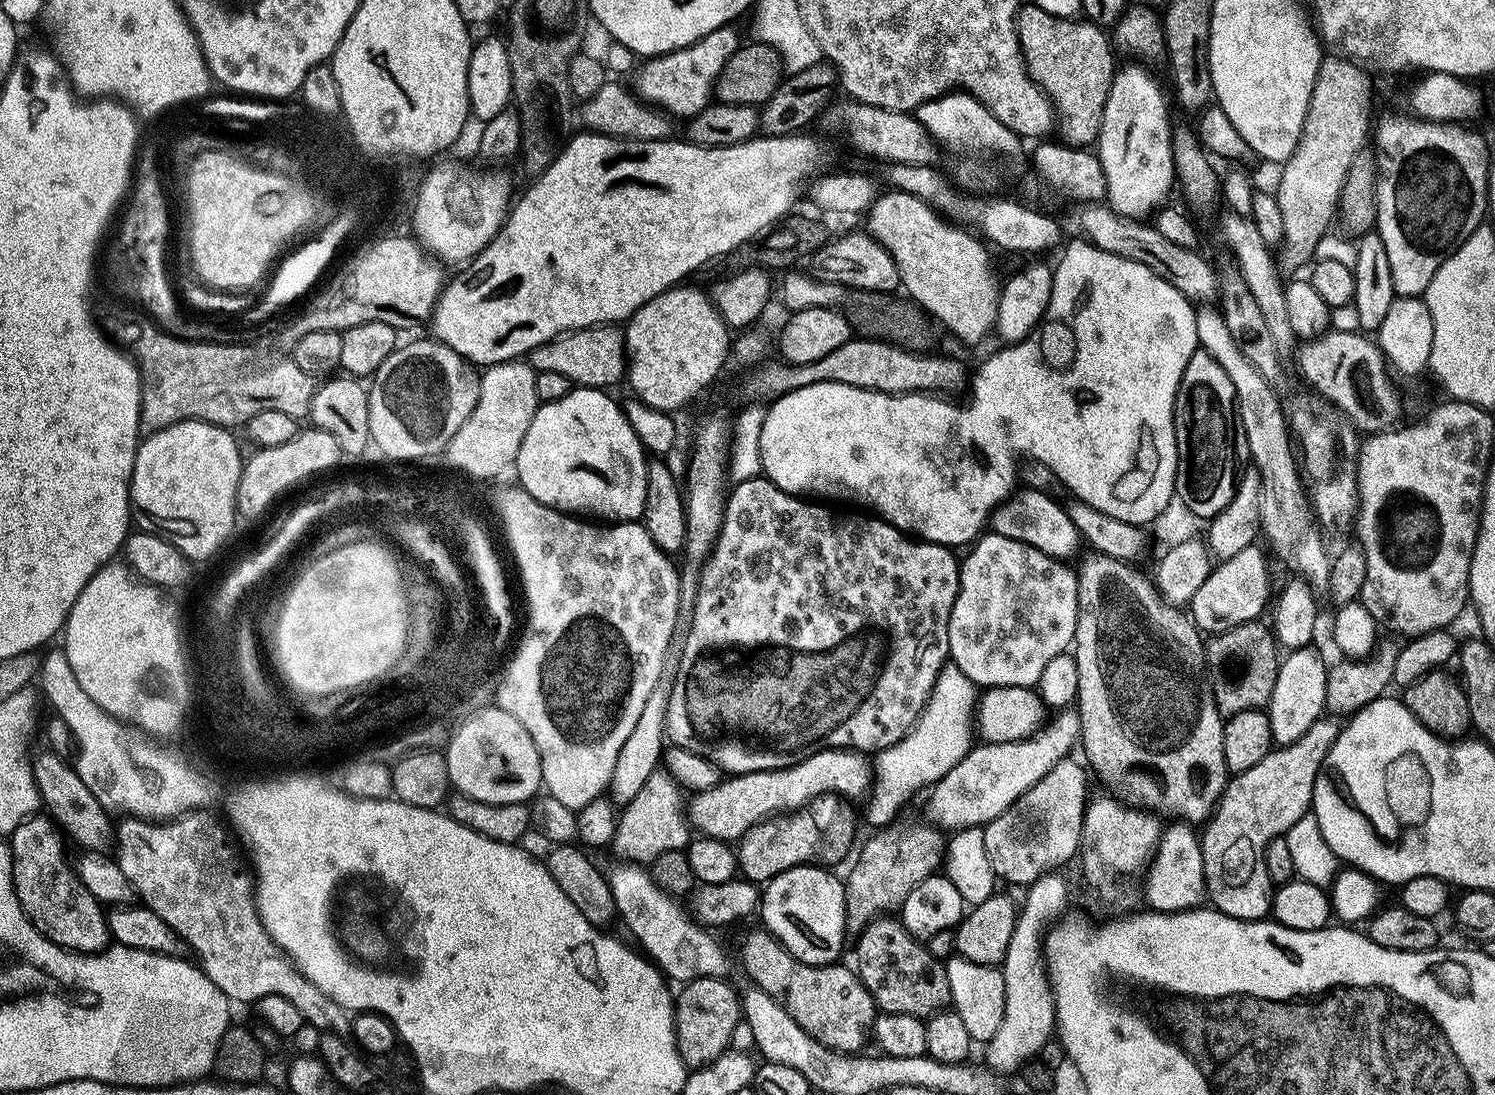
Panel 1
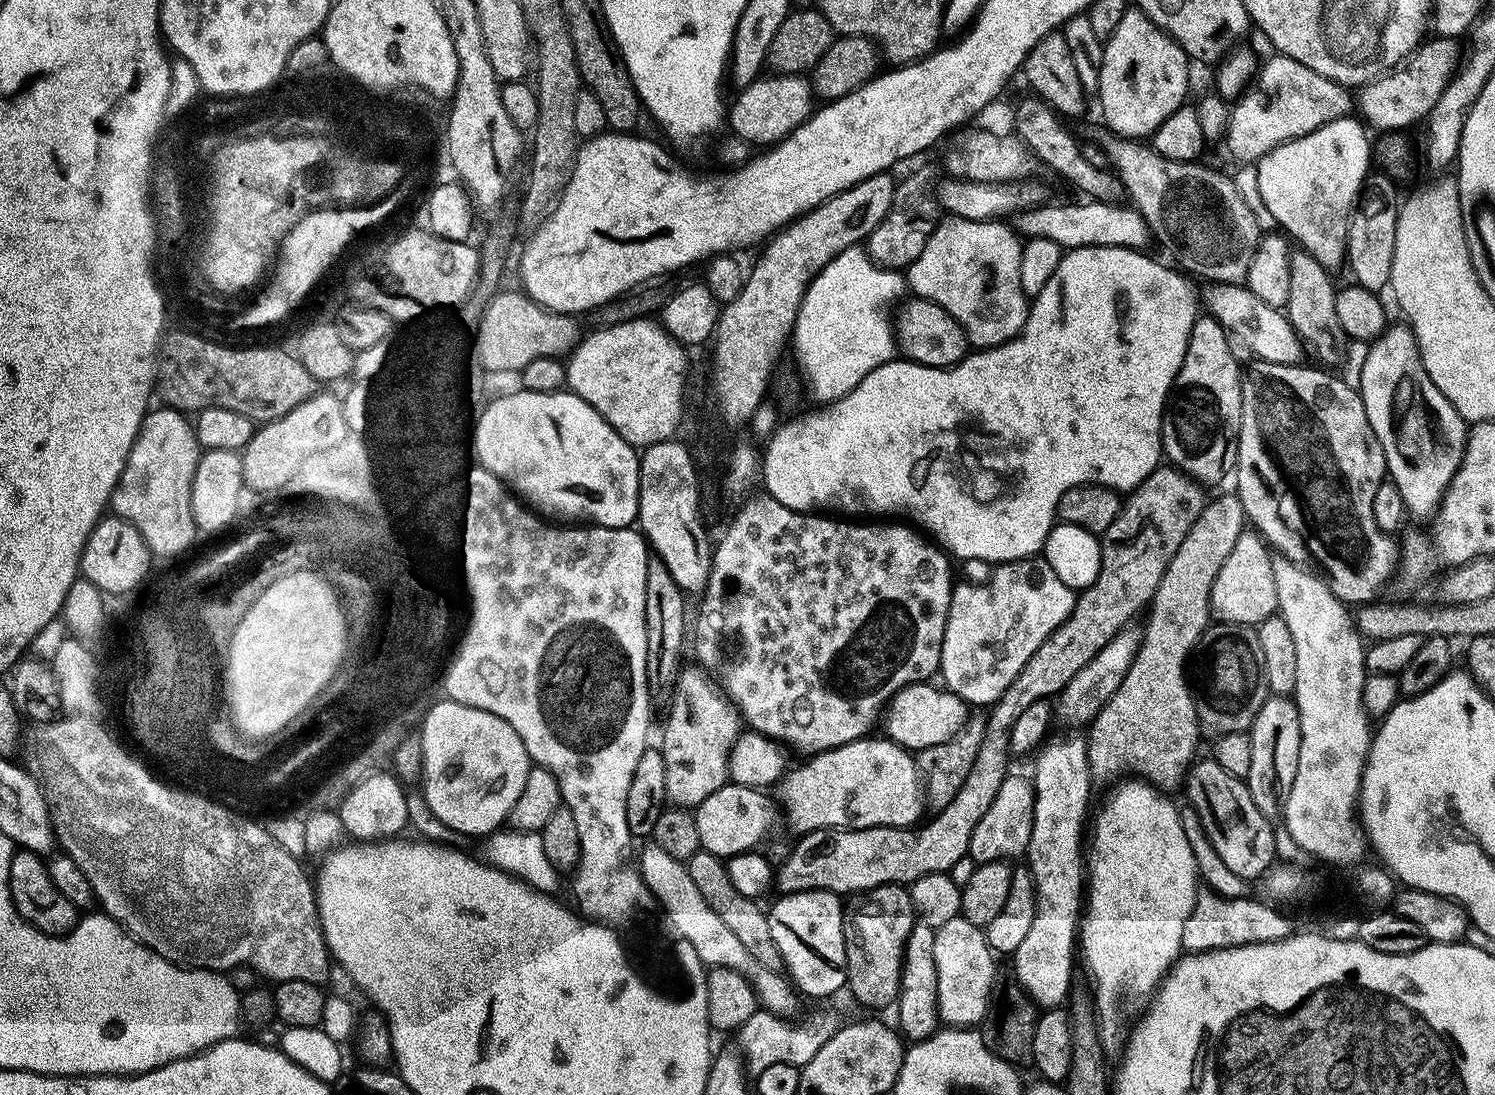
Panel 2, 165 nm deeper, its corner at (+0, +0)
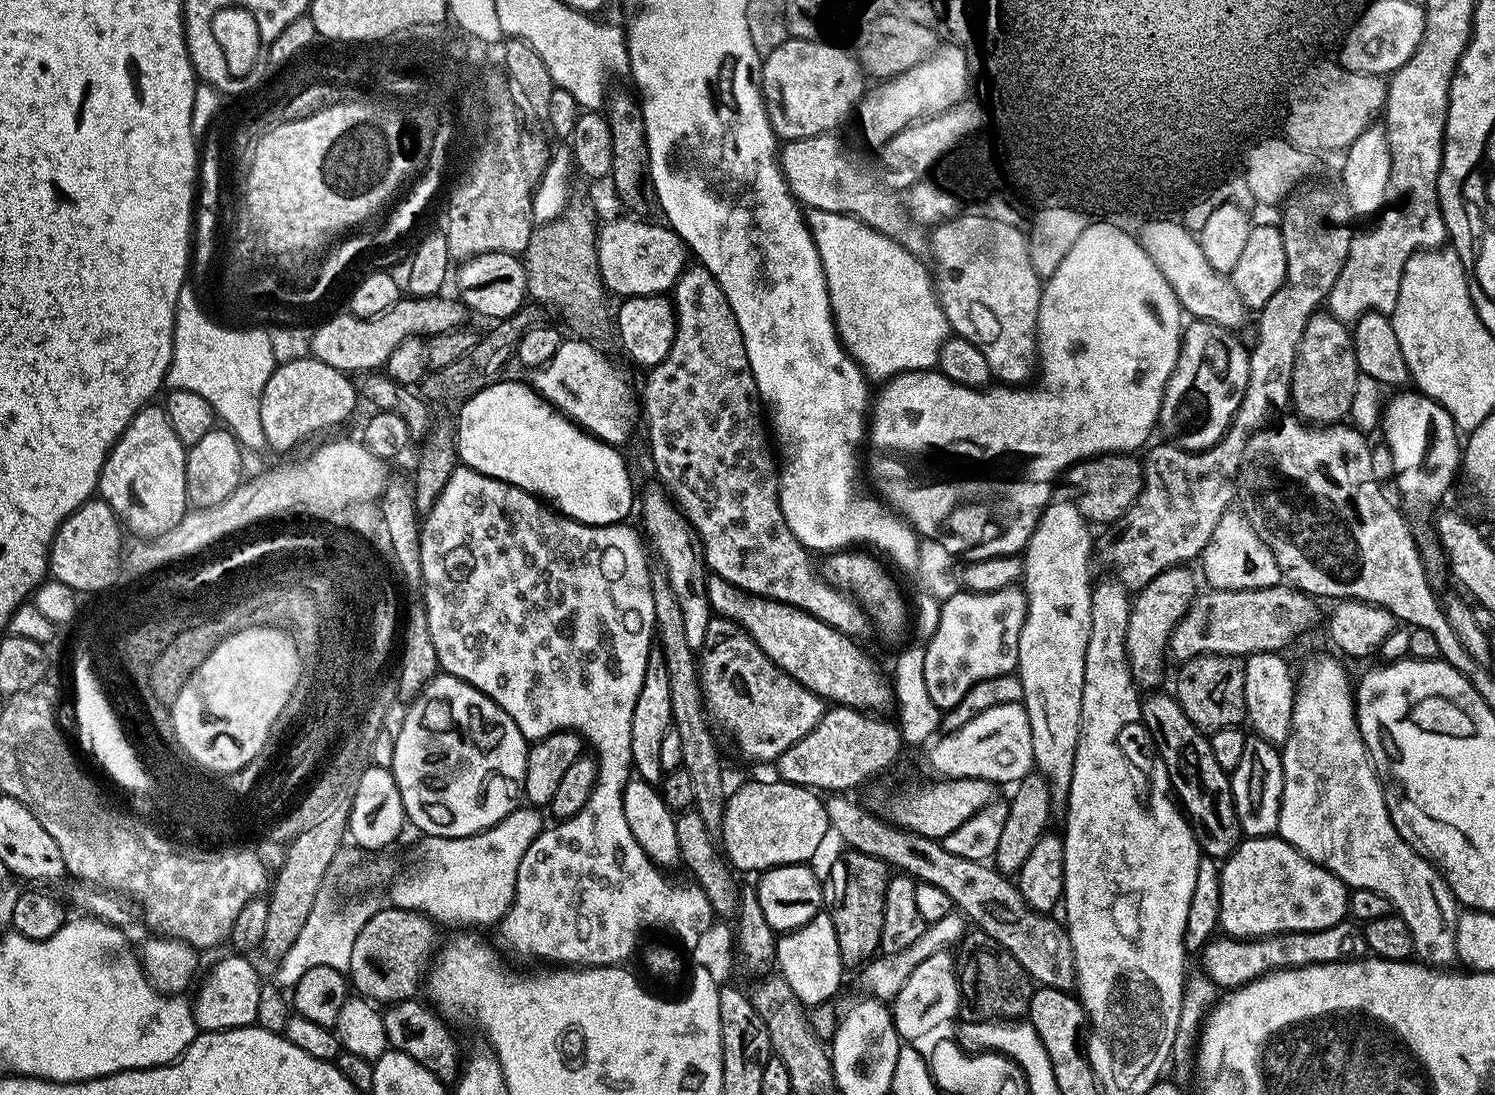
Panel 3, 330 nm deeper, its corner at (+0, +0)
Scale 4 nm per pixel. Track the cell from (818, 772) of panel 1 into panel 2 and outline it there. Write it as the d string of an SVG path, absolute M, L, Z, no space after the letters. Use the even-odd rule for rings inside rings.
M865 738L830 748L827 752L817 752L811 757L809 764L801 768L793 767L779 781L779 807L788 815L796 834L812 832L816 828L903 828L907 829L926 808L926 800L922 795L922 781L916 770L913 753L900 747L889 738L872 740Z

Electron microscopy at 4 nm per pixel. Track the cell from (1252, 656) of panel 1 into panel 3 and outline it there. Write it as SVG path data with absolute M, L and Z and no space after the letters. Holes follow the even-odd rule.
M1194 656L1179 665L1174 699L1190 722L1205 733L1235 728L1246 716L1244 707L1244 666L1235 656Z

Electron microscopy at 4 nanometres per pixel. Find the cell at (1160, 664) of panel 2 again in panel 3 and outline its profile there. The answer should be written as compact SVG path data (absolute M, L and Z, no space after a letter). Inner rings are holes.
M1184 566L1168 569L1157 580L1152 580L1145 588L1139 589L1131 601L1125 646L1131 667L1137 673L1139 673L1138 671L1148 672L1157 666L1160 654L1165 653L1168 640L1176 629L1176 623L1187 614L1193 604L1198 589L1196 589L1195 578L1187 572L1188 570Z

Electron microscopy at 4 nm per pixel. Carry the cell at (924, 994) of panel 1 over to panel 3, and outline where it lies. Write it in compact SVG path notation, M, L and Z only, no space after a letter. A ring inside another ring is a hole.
M848 850L845 853L841 860L834 861L828 868L828 880L826 876L822 884L824 904L831 915L832 925L840 943L840 956L845 965L860 966L880 948L884 892L888 888L890 868L884 861L875 860L861 852Z

